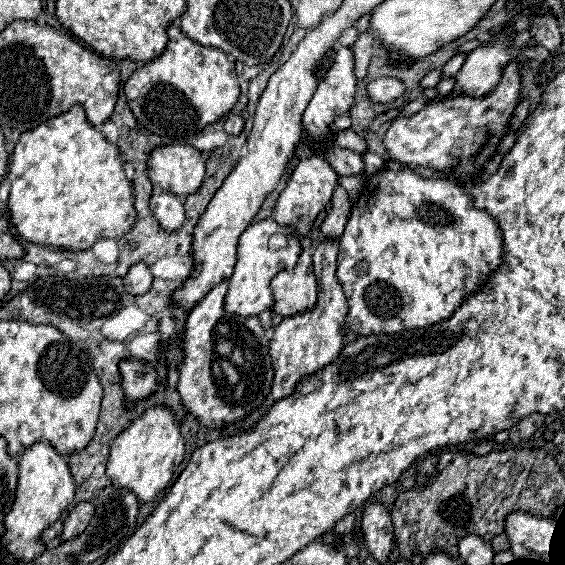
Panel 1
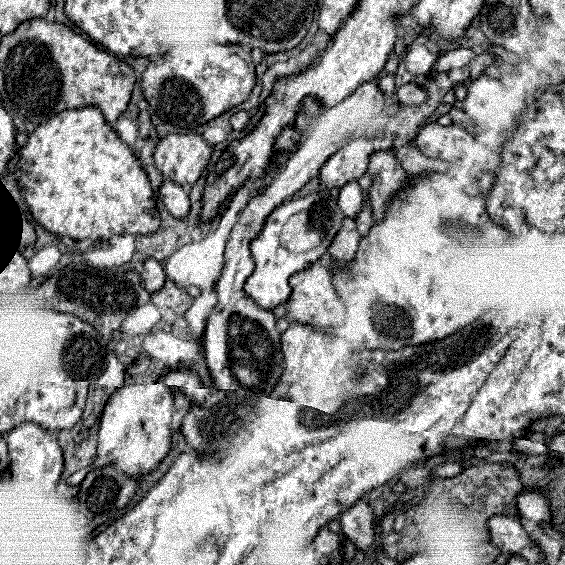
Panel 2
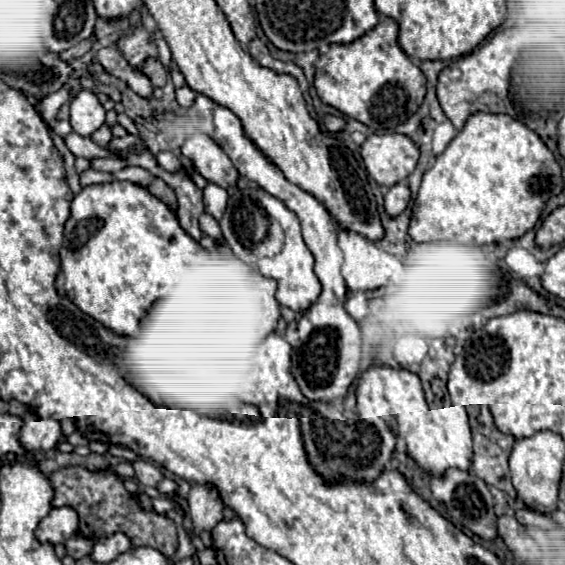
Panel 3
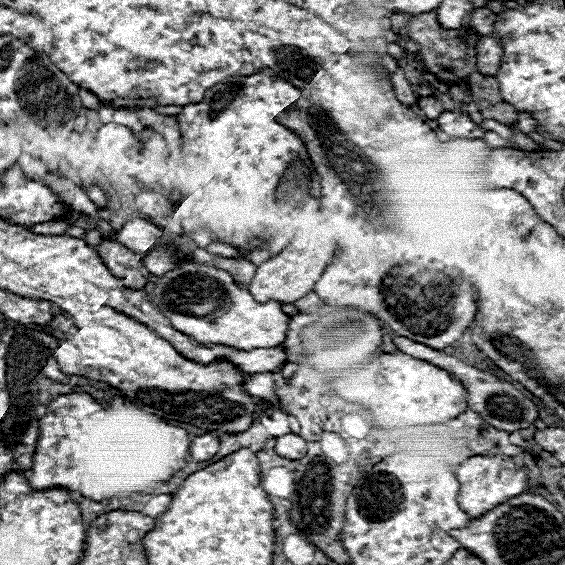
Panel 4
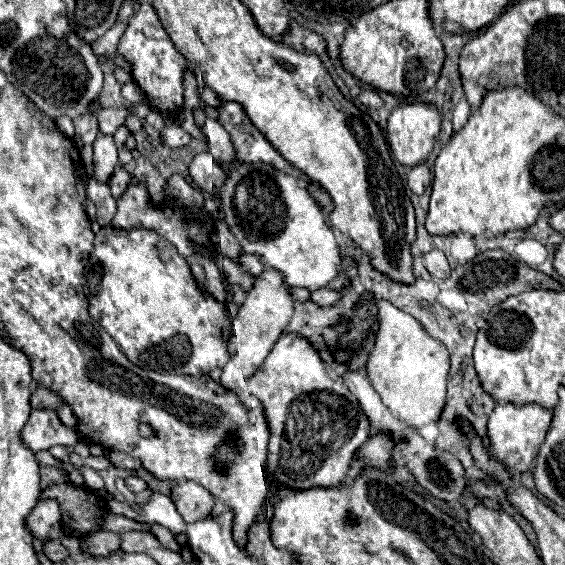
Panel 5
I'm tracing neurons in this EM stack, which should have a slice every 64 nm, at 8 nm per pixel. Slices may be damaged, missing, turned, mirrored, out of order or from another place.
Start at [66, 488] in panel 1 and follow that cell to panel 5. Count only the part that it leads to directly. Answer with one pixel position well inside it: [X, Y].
[518, 433]

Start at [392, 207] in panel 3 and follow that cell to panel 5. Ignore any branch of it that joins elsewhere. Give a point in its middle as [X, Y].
[419, 179]

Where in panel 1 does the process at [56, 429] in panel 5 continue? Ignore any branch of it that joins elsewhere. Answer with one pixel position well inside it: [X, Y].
[563, 439]

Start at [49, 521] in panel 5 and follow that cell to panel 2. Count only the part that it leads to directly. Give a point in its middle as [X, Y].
[506, 534]

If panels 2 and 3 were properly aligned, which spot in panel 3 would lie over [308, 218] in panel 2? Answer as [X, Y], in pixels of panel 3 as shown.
[260, 223]

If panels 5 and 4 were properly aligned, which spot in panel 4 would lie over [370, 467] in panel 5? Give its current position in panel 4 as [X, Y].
[479, 342]

